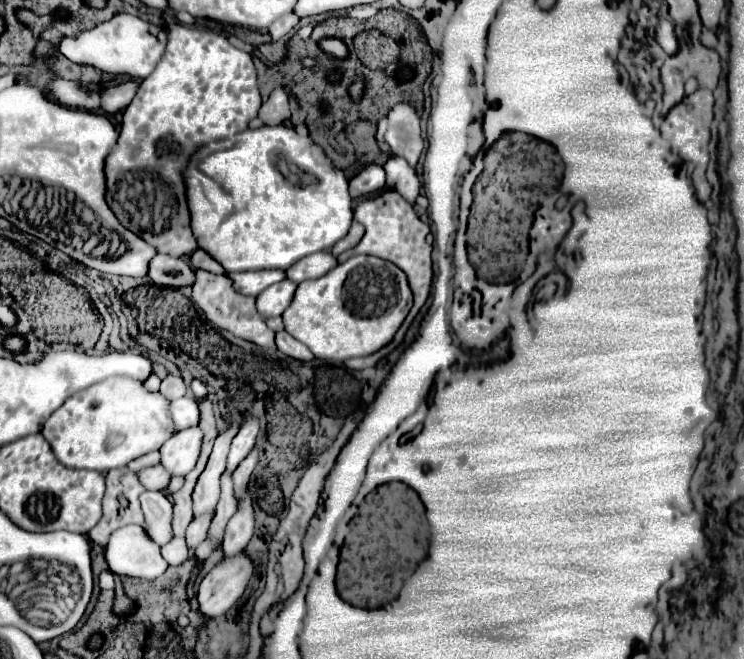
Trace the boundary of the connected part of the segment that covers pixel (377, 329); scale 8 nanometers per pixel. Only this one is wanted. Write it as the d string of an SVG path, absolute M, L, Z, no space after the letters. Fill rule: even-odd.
M351 256L325 276L299 284L291 306L283 312L283 324L289 334L285 330L277 332L275 342L283 354L295 360L309 362L319 358L331 366L343 366L349 358L371 356L387 346L411 306L413 294L399 266L377 256Z

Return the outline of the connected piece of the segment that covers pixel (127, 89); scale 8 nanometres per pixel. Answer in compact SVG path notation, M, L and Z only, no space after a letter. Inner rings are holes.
M125 82L125 84L117 84L117 86L109 86L103 94L101 94L101 108L105 112L119 112L123 110L131 98L135 96L137 90L137 82Z

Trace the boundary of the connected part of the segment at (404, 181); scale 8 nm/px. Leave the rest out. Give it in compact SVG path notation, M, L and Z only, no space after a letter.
M389 156L389 160L385 162L383 168L387 172L387 188L399 192L413 206L419 196L419 190L421 190L421 182L419 182L415 170L407 164L407 160L403 160L399 156Z

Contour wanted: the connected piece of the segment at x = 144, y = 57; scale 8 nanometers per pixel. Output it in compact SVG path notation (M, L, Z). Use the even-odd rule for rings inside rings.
M115 14L111 20L95 26L93 30L99 38L83 38L85 32L79 34L73 42L71 38L63 38L59 46L61 54L69 58L71 62L89 64L95 68L107 68L109 74L129 74L131 78L137 78L137 80L143 80L147 78L147 74L151 74L151 70L163 56L163 50L167 44L165 28L137 20L131 14Z

